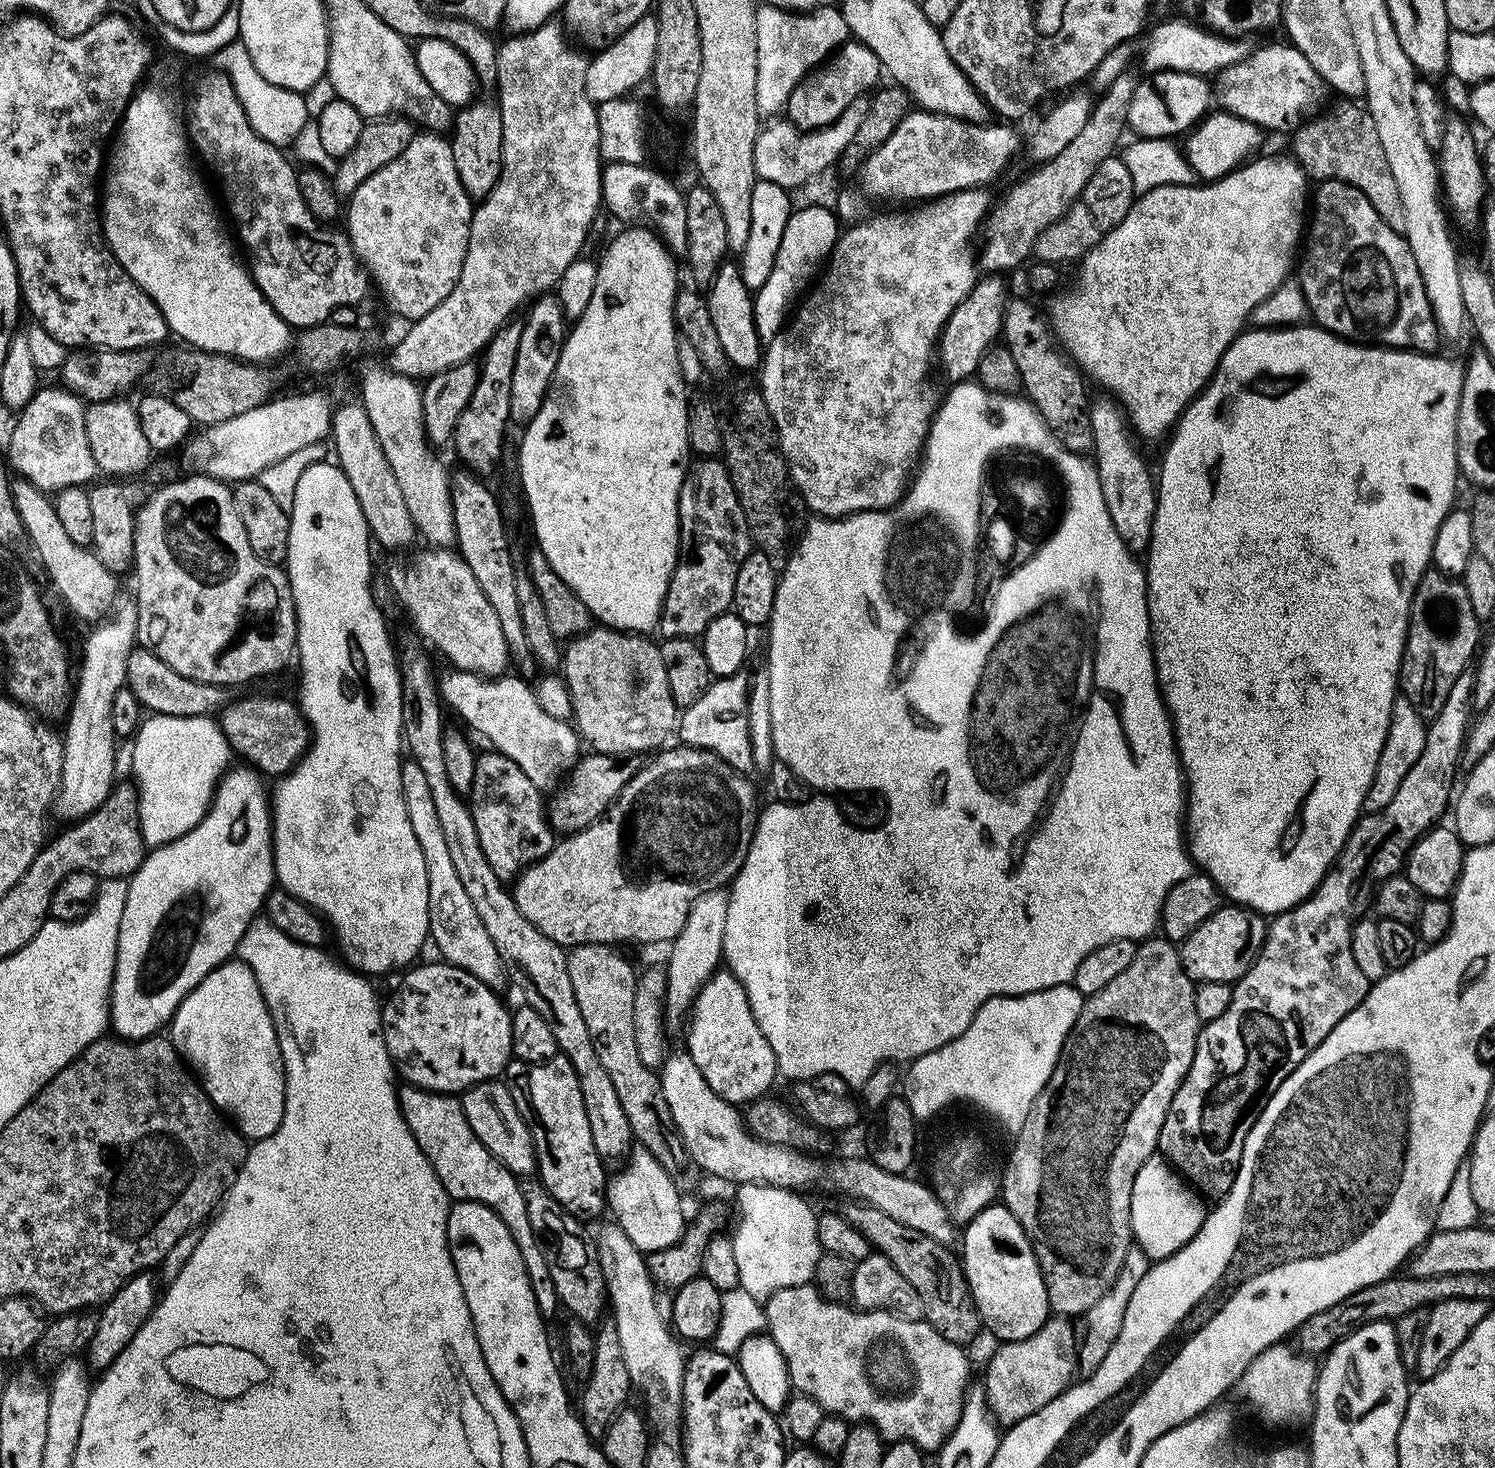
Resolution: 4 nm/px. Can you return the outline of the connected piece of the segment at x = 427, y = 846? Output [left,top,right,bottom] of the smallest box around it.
[400,758,506,990]

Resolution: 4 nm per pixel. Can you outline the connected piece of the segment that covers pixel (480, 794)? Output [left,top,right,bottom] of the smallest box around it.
[470,751,554,882]

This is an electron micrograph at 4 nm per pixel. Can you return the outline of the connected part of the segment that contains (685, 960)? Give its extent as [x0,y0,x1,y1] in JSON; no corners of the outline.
[663,888,729,1021]

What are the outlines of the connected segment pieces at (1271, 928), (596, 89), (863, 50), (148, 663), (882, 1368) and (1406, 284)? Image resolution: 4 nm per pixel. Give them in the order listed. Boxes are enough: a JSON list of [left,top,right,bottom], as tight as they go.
[[1158,671,1474,1198],[586,15,658,105],[785,41,882,131],[127,649,238,717],[763,1283,969,1450],[1298,180,1441,349]]

